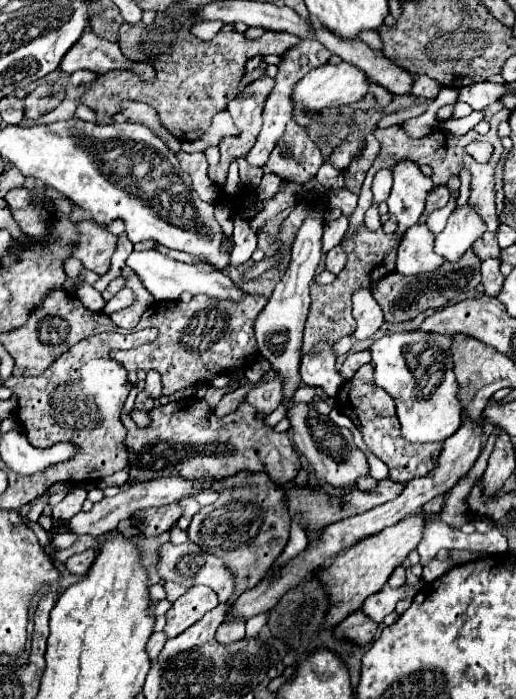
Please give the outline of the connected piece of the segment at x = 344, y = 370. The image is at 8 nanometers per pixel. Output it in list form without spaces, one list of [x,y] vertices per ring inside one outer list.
[[[360,351],[360,353],[354,353],[354,355],[348,355],[346,361],[342,363],[340,367],[340,375],[350,379],[362,365],[370,363],[370,351]]]

